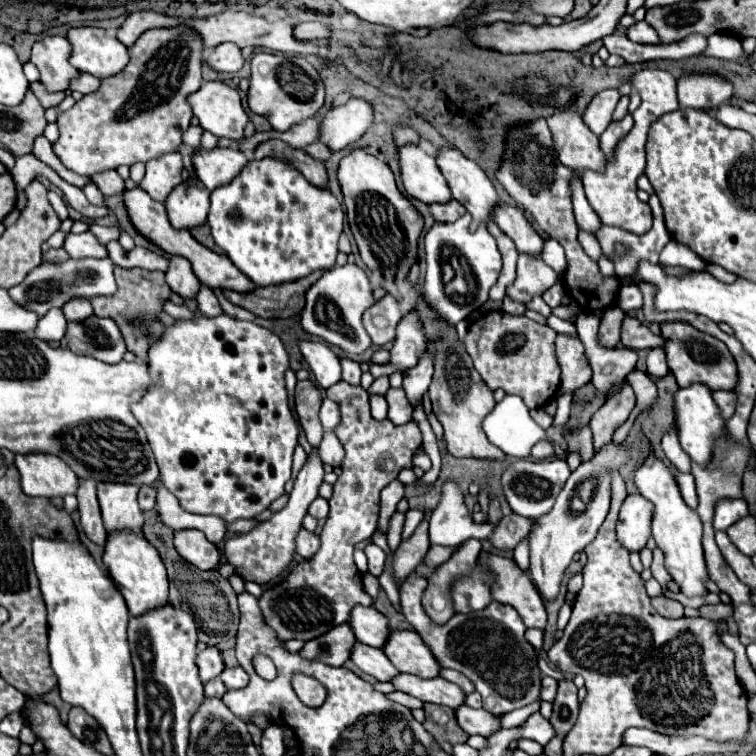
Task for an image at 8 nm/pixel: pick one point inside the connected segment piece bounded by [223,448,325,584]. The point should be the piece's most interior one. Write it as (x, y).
(260, 555)

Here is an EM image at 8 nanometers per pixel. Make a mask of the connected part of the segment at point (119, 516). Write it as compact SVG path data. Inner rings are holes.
M117 482L97 484L97 498L107 532L115 530L141 532L143 510L137 504L137 490L139 488L133 484L117 484Z

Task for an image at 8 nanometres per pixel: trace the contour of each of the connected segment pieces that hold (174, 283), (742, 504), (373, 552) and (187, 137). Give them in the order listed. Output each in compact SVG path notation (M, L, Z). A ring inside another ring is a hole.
M169 256L169 268L165 272L165 278L169 288L181 298L195 298L195 294L201 288L201 282L191 270L191 264L179 256Z
M719 500L715 514L713 514L713 528L715 530L727 530L733 522L737 522L739 518L747 516L747 502L745 500Z
M369 542L365 546L365 554L367 554L367 560L369 560L369 572L373 576L379 576L383 572L383 564L385 564L385 552L377 544Z
M189 126L189 130L183 134L183 144L189 148L197 148L201 144L203 128L201 126Z

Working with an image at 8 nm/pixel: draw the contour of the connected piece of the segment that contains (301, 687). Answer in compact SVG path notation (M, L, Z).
M297 674L293 678L293 688L295 688L295 694L299 696L299 700L307 706L321 706L321 702L325 702L325 688L309 678L309 676L303 676L303 674Z

